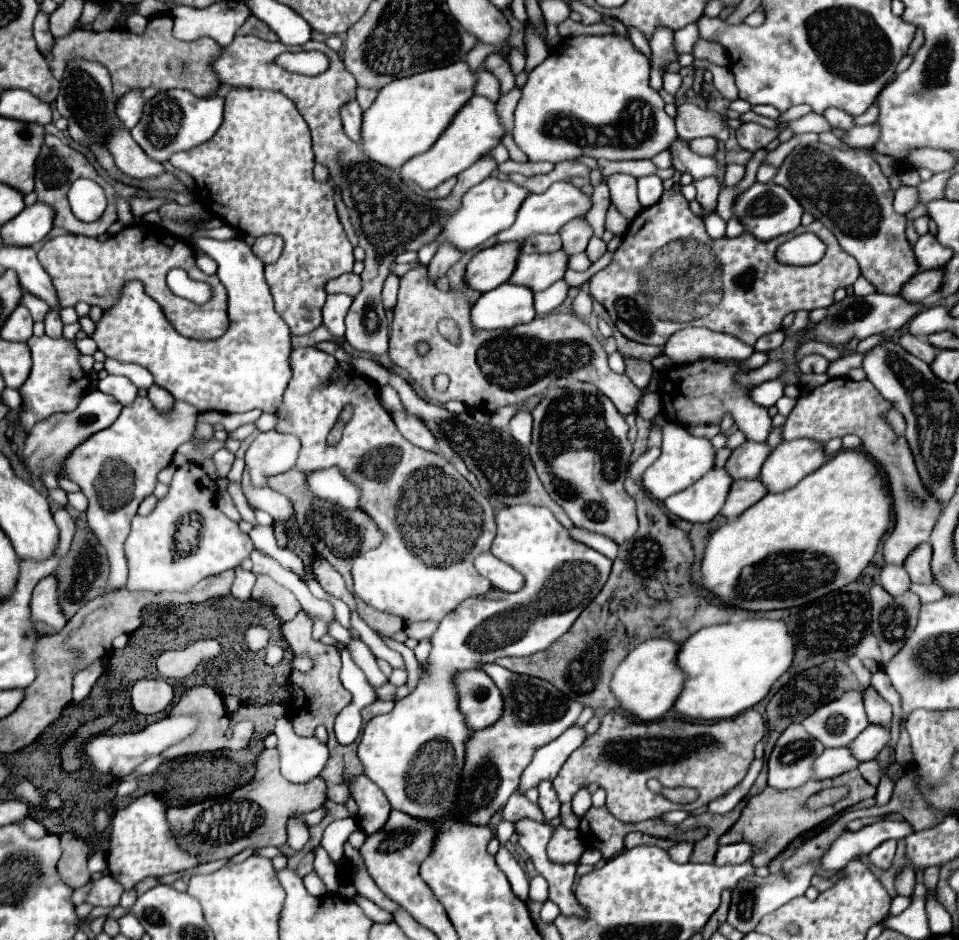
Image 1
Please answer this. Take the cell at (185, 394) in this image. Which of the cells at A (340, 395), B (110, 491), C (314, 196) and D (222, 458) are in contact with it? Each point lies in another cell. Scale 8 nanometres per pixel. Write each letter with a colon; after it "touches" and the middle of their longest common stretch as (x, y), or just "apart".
A: touches (288, 380)
B: touches (188, 403)
C: touches (274, 302)
D: apart

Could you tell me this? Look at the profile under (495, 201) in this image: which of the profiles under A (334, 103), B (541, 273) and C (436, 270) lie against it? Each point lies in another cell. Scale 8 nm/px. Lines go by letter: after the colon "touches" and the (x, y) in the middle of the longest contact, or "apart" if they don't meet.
A: touches (452, 212)
B: apart
C: touches (440, 246)

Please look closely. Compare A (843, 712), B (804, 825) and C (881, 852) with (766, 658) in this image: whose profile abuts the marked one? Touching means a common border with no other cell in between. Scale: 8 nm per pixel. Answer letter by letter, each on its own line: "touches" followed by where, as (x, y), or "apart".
A: apart
B: apart
C: apart

